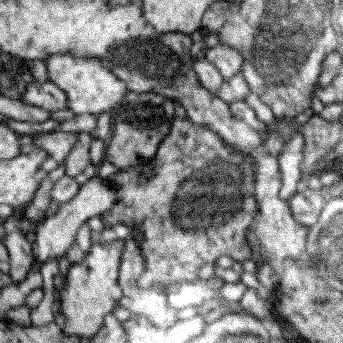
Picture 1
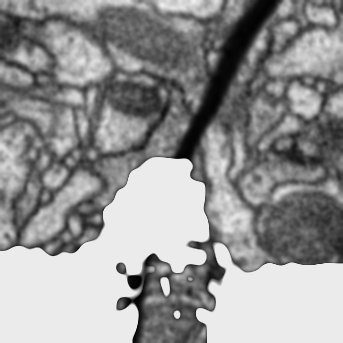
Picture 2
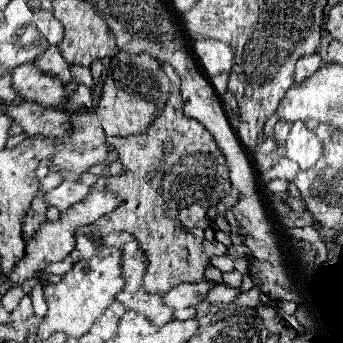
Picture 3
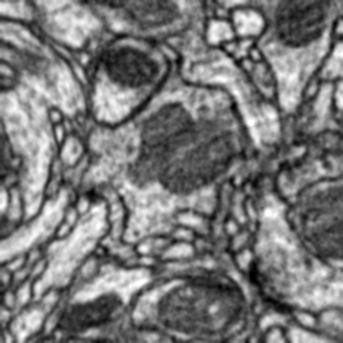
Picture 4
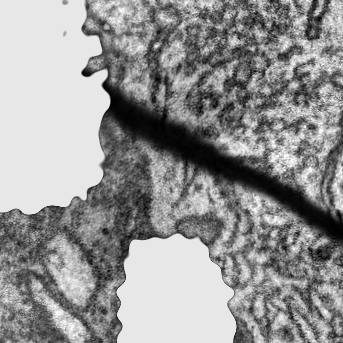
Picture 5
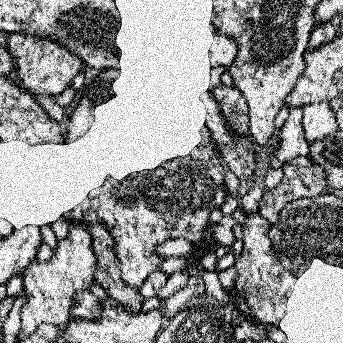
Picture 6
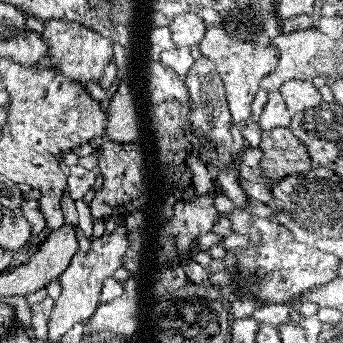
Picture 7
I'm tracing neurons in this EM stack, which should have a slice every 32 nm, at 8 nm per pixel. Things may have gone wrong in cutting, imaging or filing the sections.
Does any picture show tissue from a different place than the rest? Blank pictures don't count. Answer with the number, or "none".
5

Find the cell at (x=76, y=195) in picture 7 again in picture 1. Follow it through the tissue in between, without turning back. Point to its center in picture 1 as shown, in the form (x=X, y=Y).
(x=64, y=191)

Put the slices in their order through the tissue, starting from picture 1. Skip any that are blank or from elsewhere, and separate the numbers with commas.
1, 2, 3, 4, 6, 7

